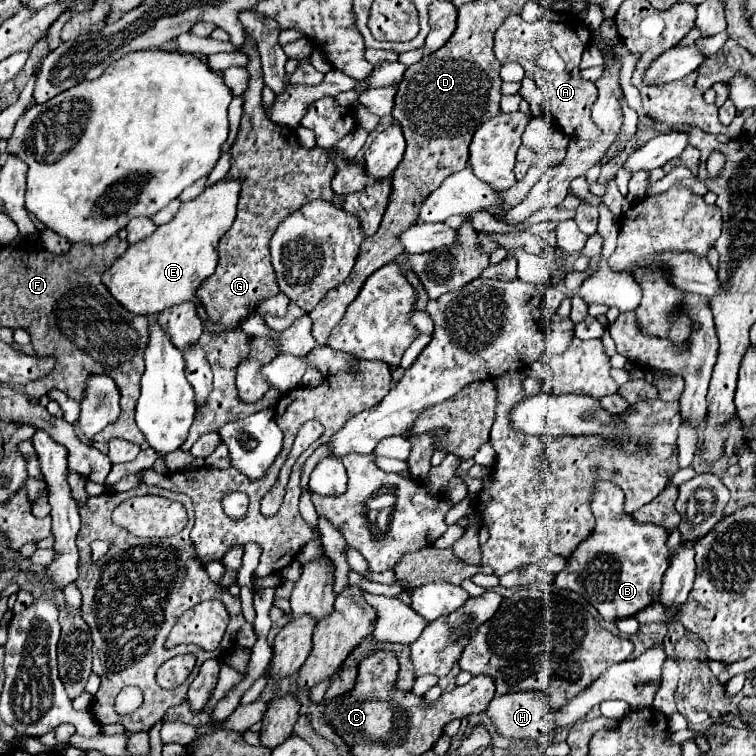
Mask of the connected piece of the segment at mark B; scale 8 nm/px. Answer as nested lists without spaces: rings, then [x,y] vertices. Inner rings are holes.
[[[609,482],[597,484],[593,516],[597,520],[593,532],[567,558],[555,586],[581,594],[607,622],[617,622],[661,600],[661,580],[673,554],[667,546],[669,532],[663,524],[643,524],[627,514],[625,494]]]

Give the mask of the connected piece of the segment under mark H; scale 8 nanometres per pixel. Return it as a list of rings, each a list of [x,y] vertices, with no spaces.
[[[537,690],[507,692],[503,696],[495,696],[487,706],[487,714],[493,720],[499,734],[503,734],[507,738],[535,740],[541,734],[547,734],[555,728],[555,712],[549,708],[549,696],[545,692],[537,692]]]

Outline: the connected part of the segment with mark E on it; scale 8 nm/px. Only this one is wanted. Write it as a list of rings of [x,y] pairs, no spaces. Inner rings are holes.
[[[225,176],[213,186],[207,186],[191,202],[183,202],[173,220],[157,226],[149,240],[129,246],[121,260],[117,260],[103,276],[109,292],[113,292],[113,296],[129,308],[129,312],[145,316],[159,314],[165,308],[187,300],[199,304],[195,298],[195,288],[215,272],[217,244],[235,220],[241,184],[241,178]]]

